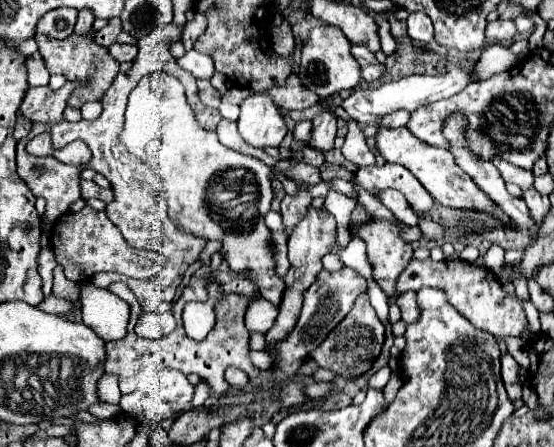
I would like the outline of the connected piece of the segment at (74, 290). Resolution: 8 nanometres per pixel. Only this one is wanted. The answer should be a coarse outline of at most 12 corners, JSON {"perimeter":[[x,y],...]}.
{"perimeter":[[55,267],[53,293],[77,301],[87,283],[75,283]]}

